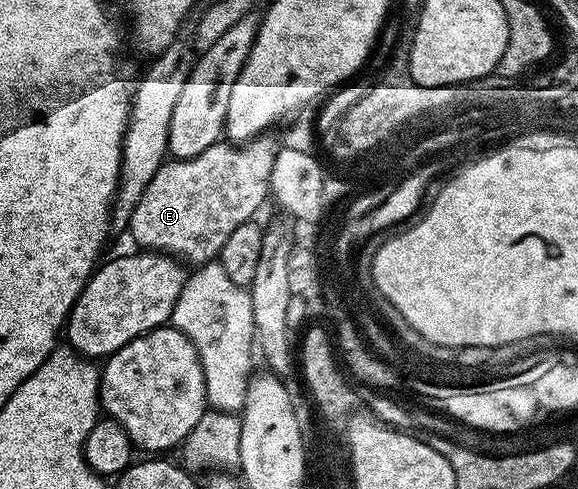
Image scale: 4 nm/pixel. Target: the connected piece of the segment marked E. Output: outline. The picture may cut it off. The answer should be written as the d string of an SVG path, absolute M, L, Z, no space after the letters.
M272 137L251 139L249 143L239 145L231 141L221 141L210 145L206 153L198 153L198 157L172 159L161 163L150 185L146 185L146 193L142 193L138 205L134 205L132 220L128 223L130 236L137 243L135 246L145 252L172 256L188 265L213 262L219 256L222 245L226 245L230 233L234 233L238 225L249 222L255 216L252 214L264 202L269 202L278 143L268 138Z

